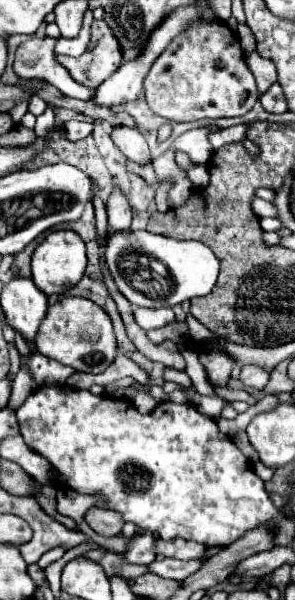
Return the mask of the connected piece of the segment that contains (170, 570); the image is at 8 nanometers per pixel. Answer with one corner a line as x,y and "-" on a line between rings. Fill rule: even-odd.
159,557
149,565
151,573
157,573
165,579
187,579
189,575
197,573
205,565
205,559
201,563
189,559
189,561
179,561
179,559
169,559
169,557

